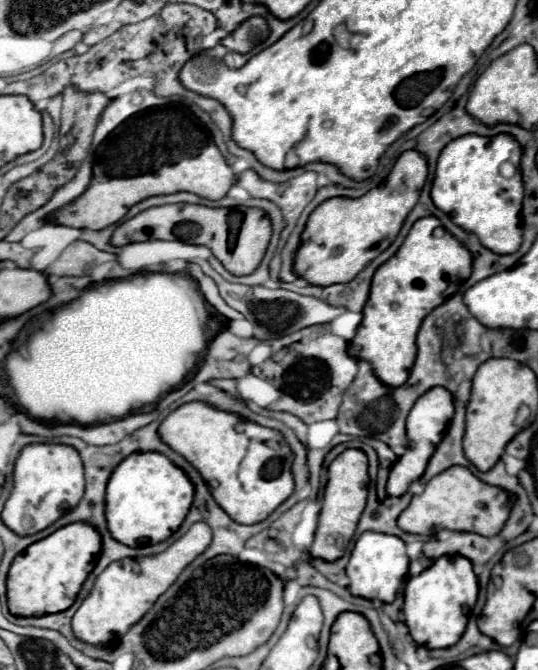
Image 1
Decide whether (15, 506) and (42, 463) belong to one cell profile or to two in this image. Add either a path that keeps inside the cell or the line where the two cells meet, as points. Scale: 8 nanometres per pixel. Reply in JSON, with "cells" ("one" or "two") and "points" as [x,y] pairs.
{"cells":"one","points":[[29,493],[42,473]]}

